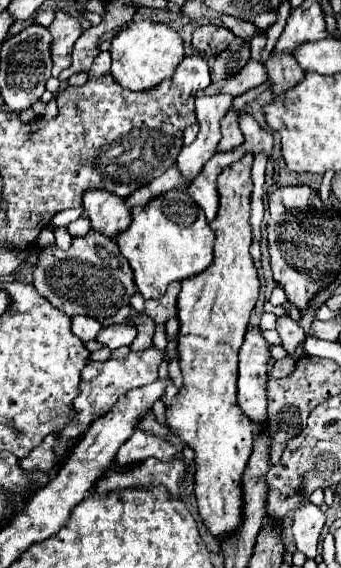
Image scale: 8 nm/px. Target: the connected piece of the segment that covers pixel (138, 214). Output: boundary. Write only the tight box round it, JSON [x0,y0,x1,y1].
[115,190,215,300]

